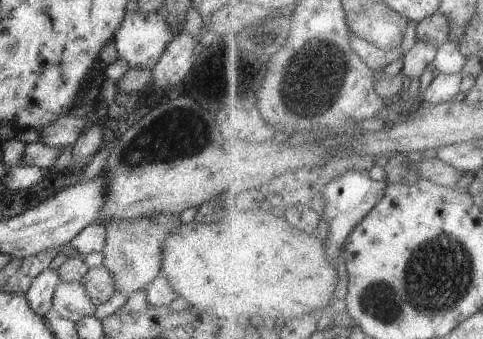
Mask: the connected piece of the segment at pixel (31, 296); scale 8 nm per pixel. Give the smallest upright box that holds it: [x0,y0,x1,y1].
[25,268,61,321]

